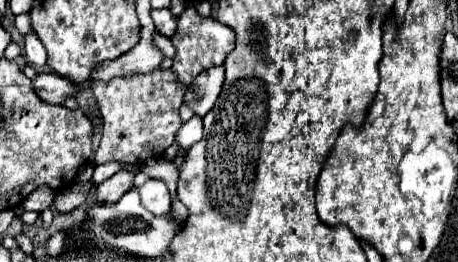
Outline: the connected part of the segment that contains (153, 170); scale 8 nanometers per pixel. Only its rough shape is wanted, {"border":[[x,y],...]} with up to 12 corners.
{"border":[[163,157],[143,163],[149,178],[163,180],[171,199],[177,198],[178,172]]}

